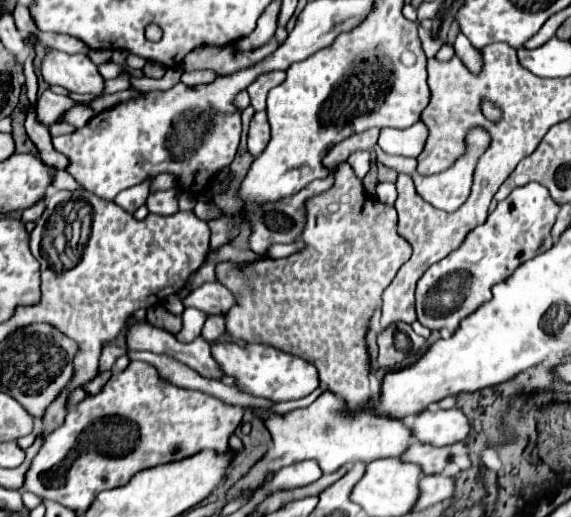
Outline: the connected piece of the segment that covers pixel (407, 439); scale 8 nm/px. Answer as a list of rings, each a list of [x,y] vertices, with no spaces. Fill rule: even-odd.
[[[326,391],[324,395],[320,395],[310,407],[306,409],[294,409],[290,413],[274,413],[268,409],[254,409],[252,411],[254,417],[258,417],[266,429],[272,435],[272,445],[266,451],[266,455],[262,457],[262,461],[258,461],[254,467],[250,467],[250,471],[246,473],[244,479],[240,479],[230,495],[228,501],[240,493],[240,489],[248,489],[248,487],[256,487],[262,479],[266,471],[278,471],[282,467],[300,463],[300,461],[316,461],[322,469],[322,473],[332,473],[342,465],[354,463],[354,461],[374,461],[374,459],[382,459],[382,457],[402,457],[402,453],[414,443],[414,433],[408,425],[404,425],[400,419],[394,417],[384,417],[378,413],[362,413],[362,409],[354,409],[350,405],[346,405],[346,401],[342,401],[342,397]]]

